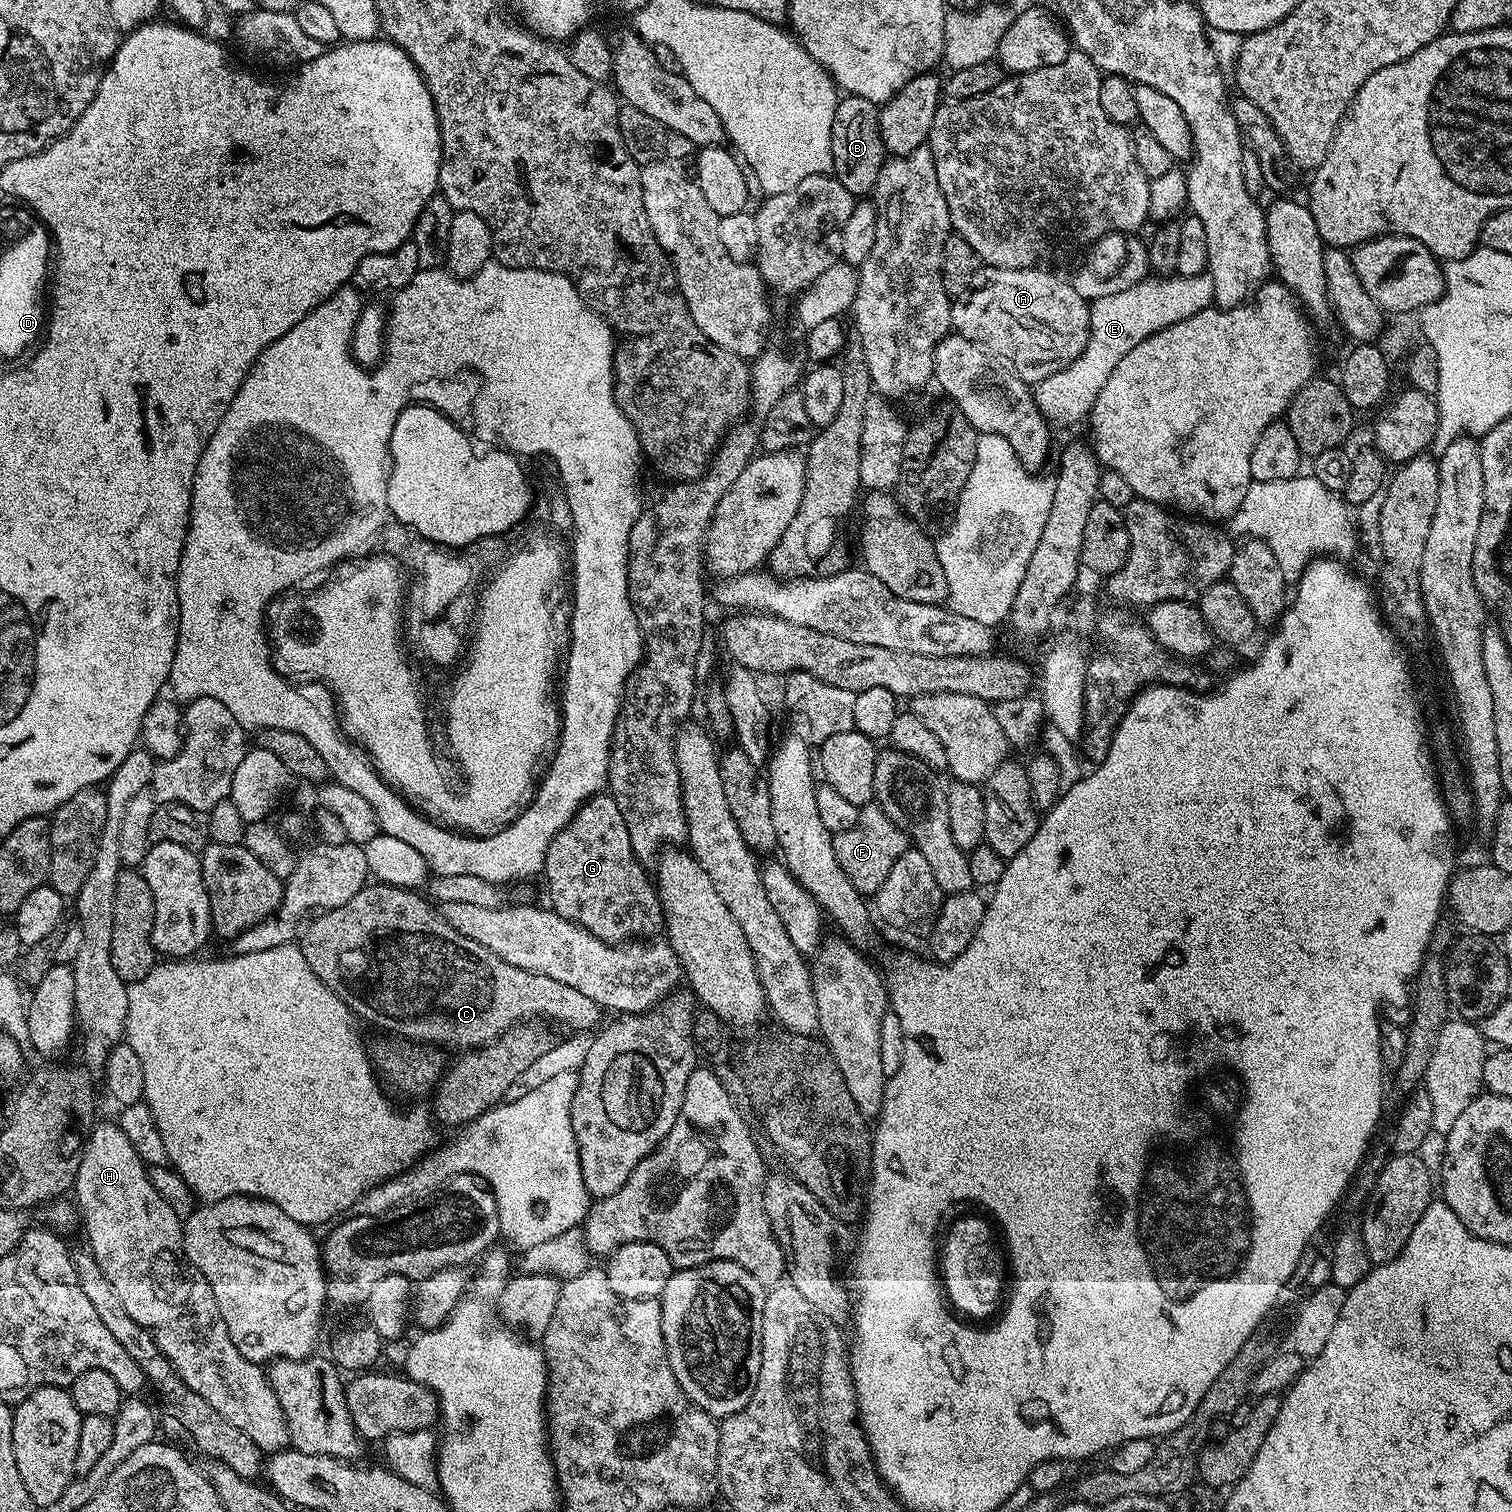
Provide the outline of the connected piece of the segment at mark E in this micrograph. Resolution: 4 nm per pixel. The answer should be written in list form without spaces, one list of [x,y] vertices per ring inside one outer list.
[[[1149,278],[1122,291],[1120,300],[1111,295],[1091,303],[1091,330],[1082,354],[1070,366],[1050,375],[1033,389],[1035,404],[1049,423],[1070,426],[1082,419],[1085,421],[1118,362],[1139,342],[1146,340],[1145,336],[1140,336],[1140,328],[1152,328],[1154,333],[1166,328],[1165,324],[1152,324],[1152,320],[1148,320],[1148,288],[1156,288],[1156,278]]]

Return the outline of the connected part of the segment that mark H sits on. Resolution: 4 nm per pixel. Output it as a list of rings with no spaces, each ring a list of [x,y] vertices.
[[[116,1122],[98,1125],[89,1134],[88,1140],[86,1136],[83,1141],[75,1192],[74,1204],[82,1213],[82,1232],[84,1228],[88,1235],[87,1247],[94,1258],[98,1258],[102,1274],[110,1278],[126,1314],[152,1332],[162,1354],[166,1354],[172,1368],[190,1386],[190,1390],[202,1394],[202,1398],[206,1398],[206,1402],[210,1402],[210,1406],[214,1406],[226,1422],[238,1426],[238,1430],[242,1430],[242,1434],[253,1440],[265,1454],[285,1451],[290,1444],[288,1423],[282,1414],[282,1406],[278,1406],[278,1394],[274,1394],[270,1386],[267,1371],[257,1361],[243,1356],[238,1346],[234,1346],[218,1310],[214,1290],[210,1290],[204,1275],[184,1256],[182,1221],[167,1205],[166,1198],[162,1198],[151,1185],[149,1169]]]

